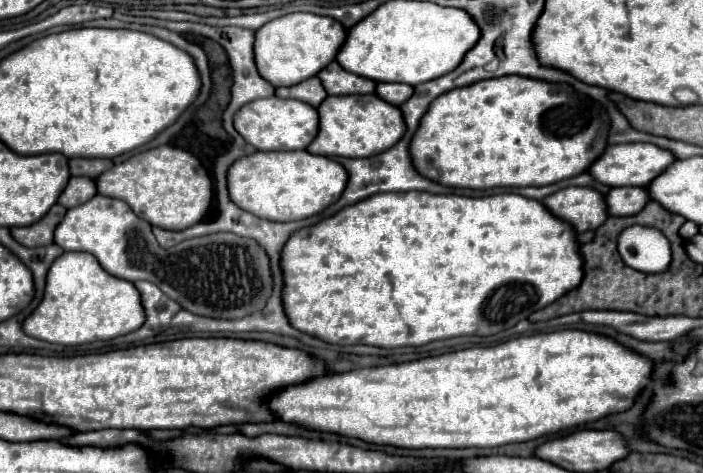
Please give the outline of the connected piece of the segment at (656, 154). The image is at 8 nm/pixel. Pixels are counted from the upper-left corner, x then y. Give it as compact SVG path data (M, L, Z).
M624 143L624 145L610 145L606 147L606 153L602 153L602 157L598 161L594 161L594 167L588 169L588 173L608 185L608 187L646 187L650 181L654 181L654 177L658 177L660 173L666 171L666 167L670 167L670 163L674 163L674 153L668 149L662 149L658 145L652 143Z

